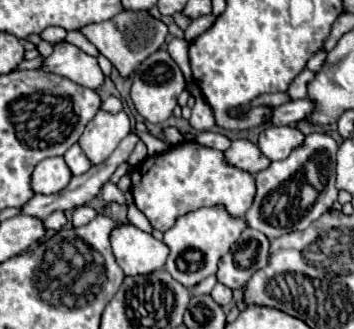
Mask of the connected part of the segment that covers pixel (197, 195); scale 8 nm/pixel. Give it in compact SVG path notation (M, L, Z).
M185 141L169 147L165 153L143 159L131 171L131 195L151 225L165 233L175 225L179 215L187 215L201 207L225 205L231 215L243 217L255 197L255 177L249 171L231 167L227 159L223 159L223 151Z

